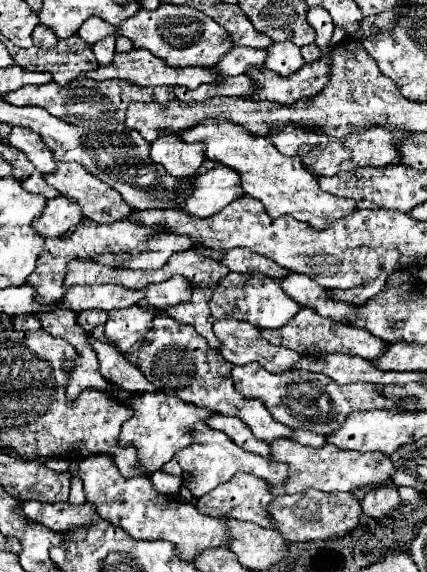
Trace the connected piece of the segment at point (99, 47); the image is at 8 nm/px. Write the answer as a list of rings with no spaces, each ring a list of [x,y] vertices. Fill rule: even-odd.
[[[105,37],[93,45],[93,53],[99,65],[109,65],[115,55],[115,37]]]

